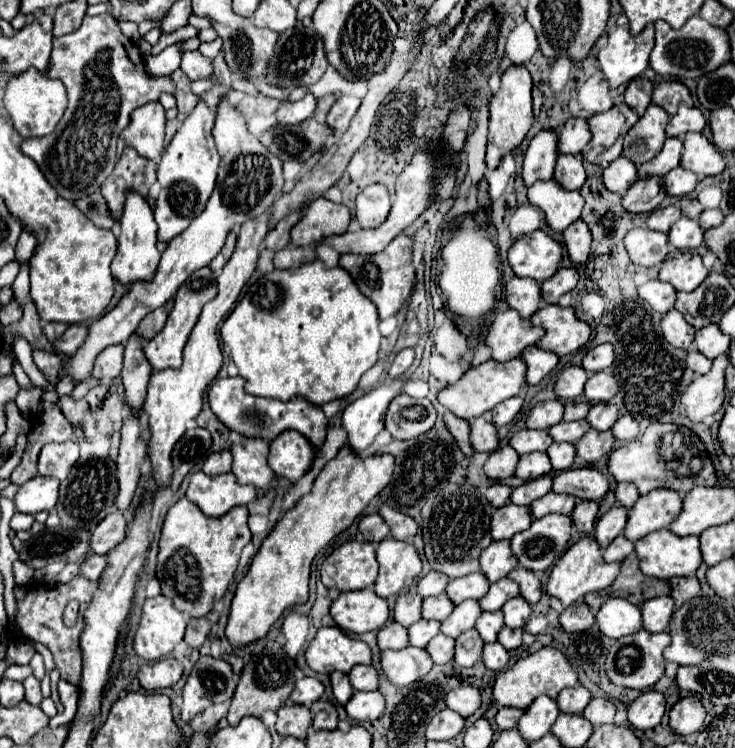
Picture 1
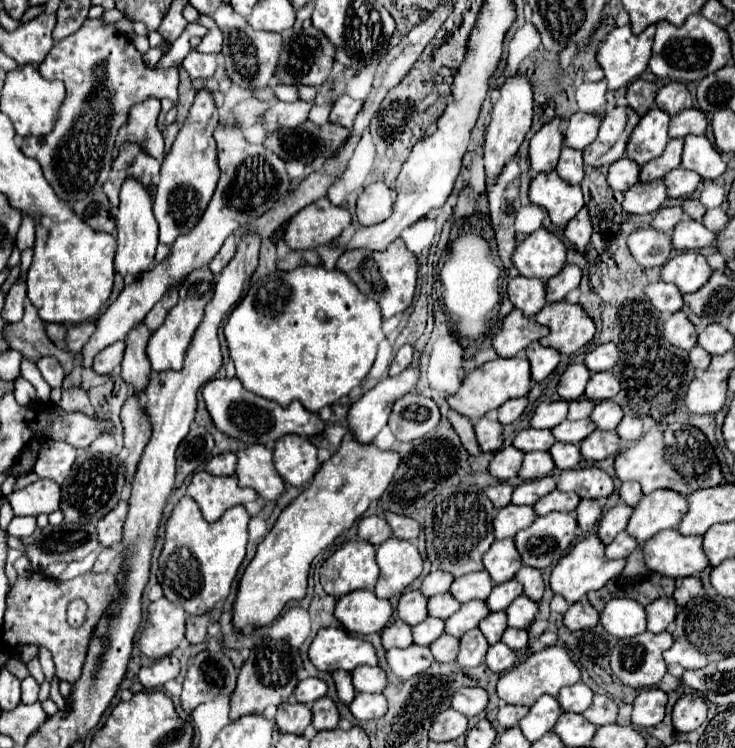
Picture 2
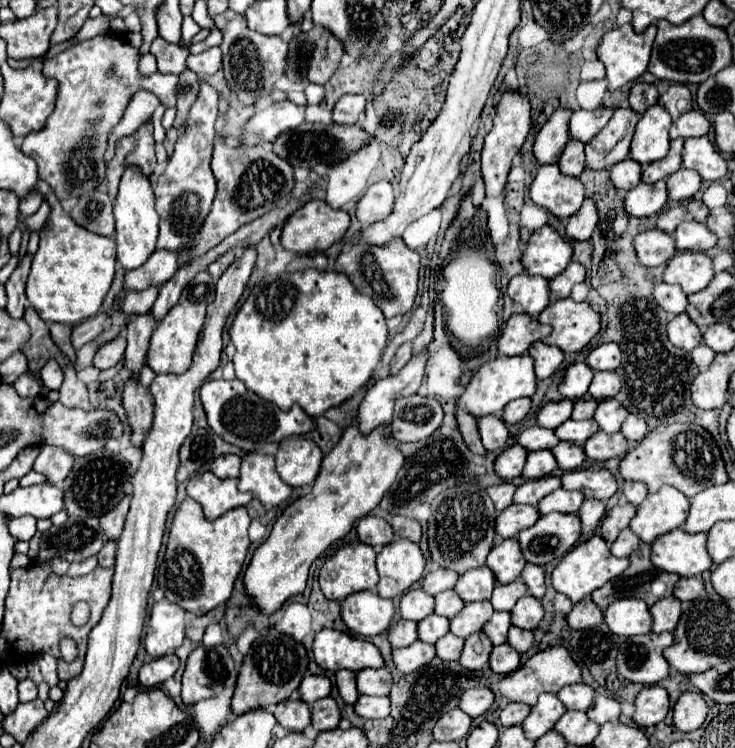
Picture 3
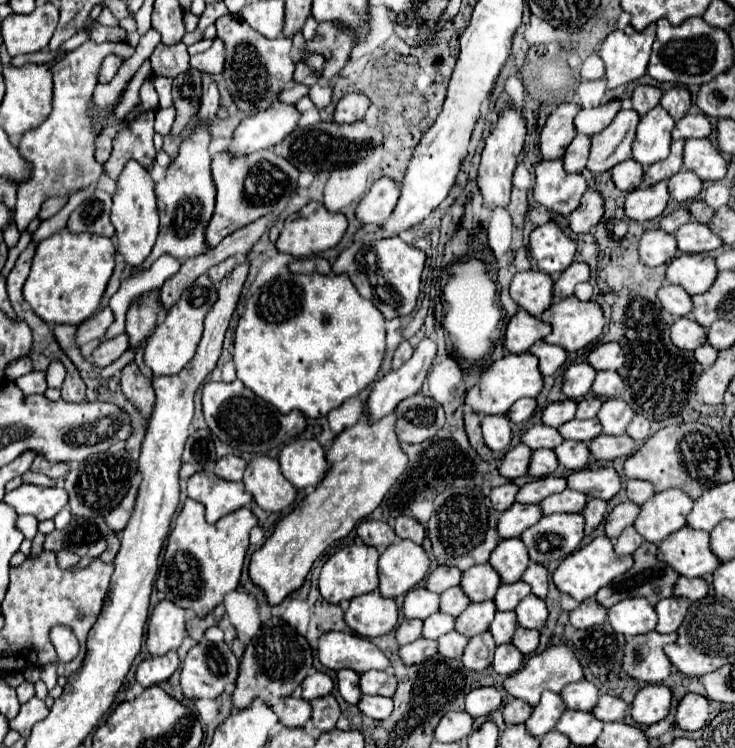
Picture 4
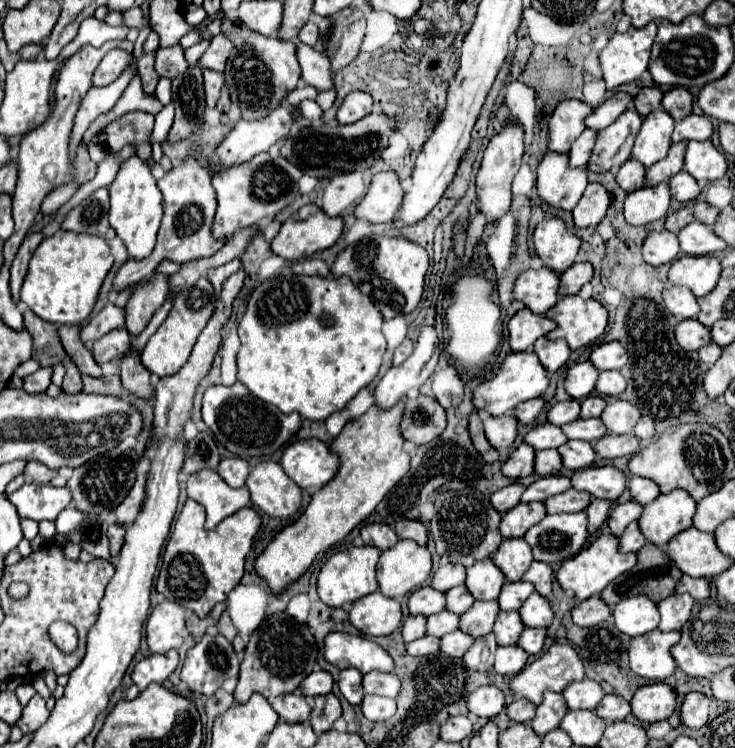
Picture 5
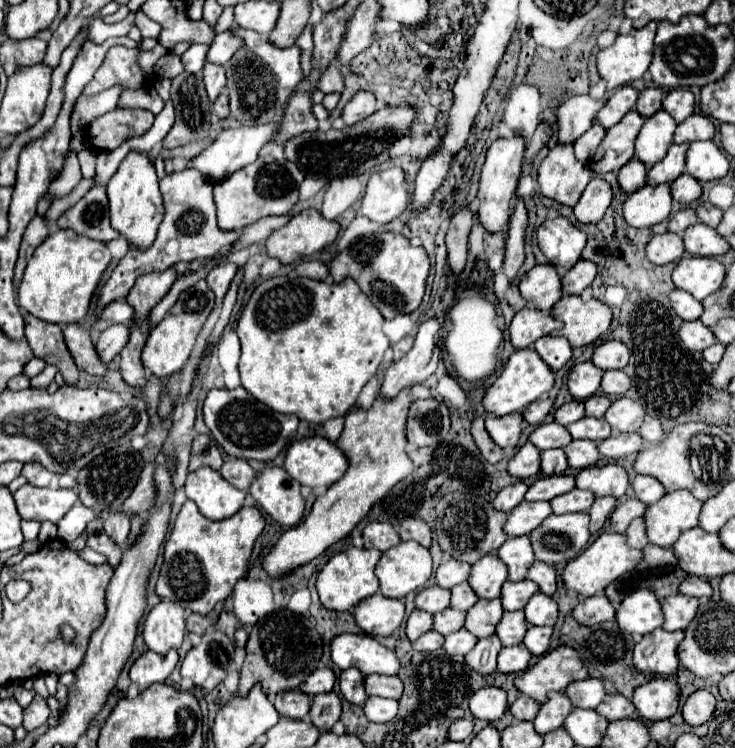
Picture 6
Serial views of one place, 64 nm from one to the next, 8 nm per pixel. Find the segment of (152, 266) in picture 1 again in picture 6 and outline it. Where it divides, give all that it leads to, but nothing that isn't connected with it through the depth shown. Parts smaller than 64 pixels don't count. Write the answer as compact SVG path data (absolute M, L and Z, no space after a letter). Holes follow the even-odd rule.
M130 152L118 172L112 176L112 180L106 186L108 200L110 200L110 224L120 236L128 240L132 248L148 250L152 246L152 240L156 238L158 226L164 218L164 206L162 206L162 194L158 190L158 178L156 170L146 154Z

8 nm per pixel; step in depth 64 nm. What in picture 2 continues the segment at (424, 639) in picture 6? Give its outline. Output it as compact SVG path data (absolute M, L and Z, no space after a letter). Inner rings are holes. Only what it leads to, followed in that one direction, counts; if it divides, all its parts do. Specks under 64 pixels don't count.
M408 646L404 650L390 648L386 650L386 662L398 680L408 680L416 674L422 674L434 662L430 648L426 646Z

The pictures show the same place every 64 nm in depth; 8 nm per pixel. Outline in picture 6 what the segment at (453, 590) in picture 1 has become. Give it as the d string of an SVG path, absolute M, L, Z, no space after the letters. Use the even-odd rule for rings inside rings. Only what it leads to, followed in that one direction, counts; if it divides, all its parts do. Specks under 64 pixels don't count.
M488 554L472 566L468 584L478 594L478 598L492 600L500 596L500 588L506 582L506 578L508 578L508 570L504 568L504 562L498 556Z

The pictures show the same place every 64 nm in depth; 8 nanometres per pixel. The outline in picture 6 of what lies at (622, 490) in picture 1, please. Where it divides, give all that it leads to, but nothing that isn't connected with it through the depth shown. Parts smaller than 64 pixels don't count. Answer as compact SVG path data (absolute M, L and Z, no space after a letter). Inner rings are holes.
M636 476L634 482L632 482L632 486L634 486L636 498L640 502L644 502L646 506L652 504L652 502L656 502L656 500L660 500L660 496L666 494L664 488L662 488L662 484L658 480L650 480L650 476Z

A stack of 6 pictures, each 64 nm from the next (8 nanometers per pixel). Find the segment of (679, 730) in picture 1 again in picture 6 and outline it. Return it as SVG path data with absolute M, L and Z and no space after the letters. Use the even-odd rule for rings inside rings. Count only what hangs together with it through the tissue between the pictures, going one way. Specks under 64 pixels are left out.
M698 690L698 692L690 694L684 708L682 708L684 722L690 726L700 726L700 724L708 722L712 718L714 706L716 706L716 700L710 692Z

